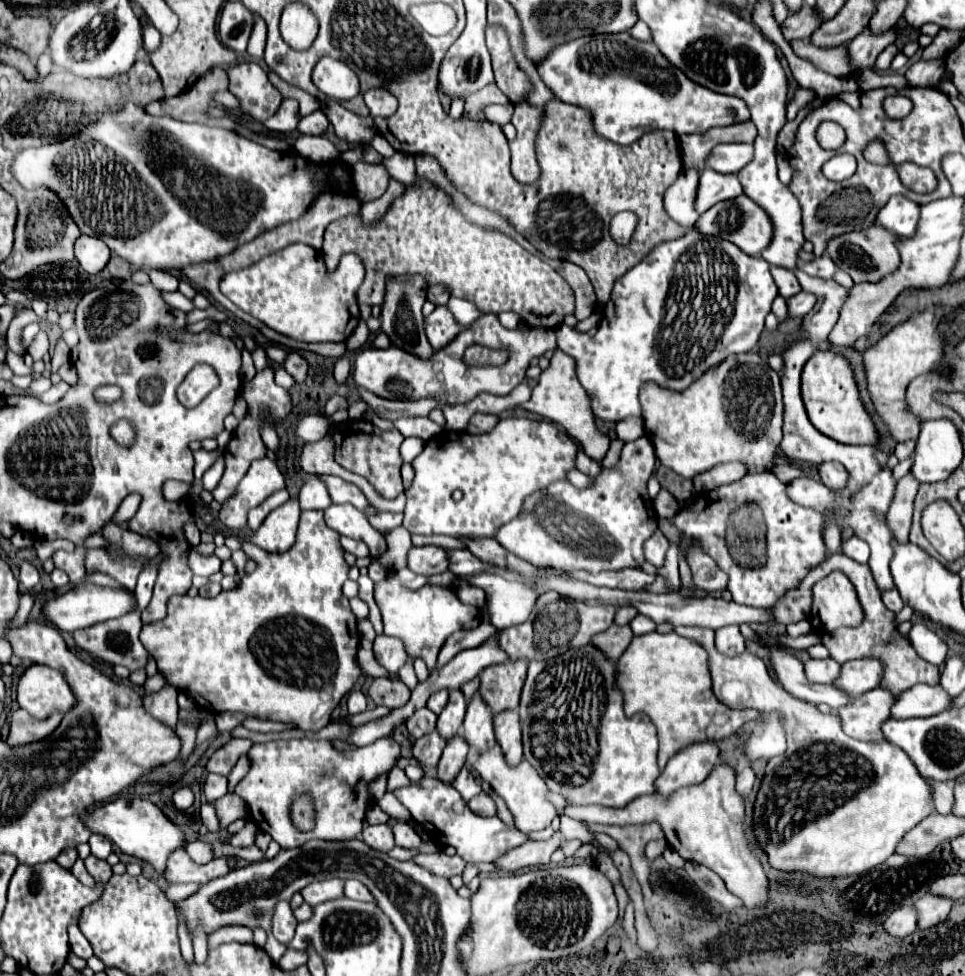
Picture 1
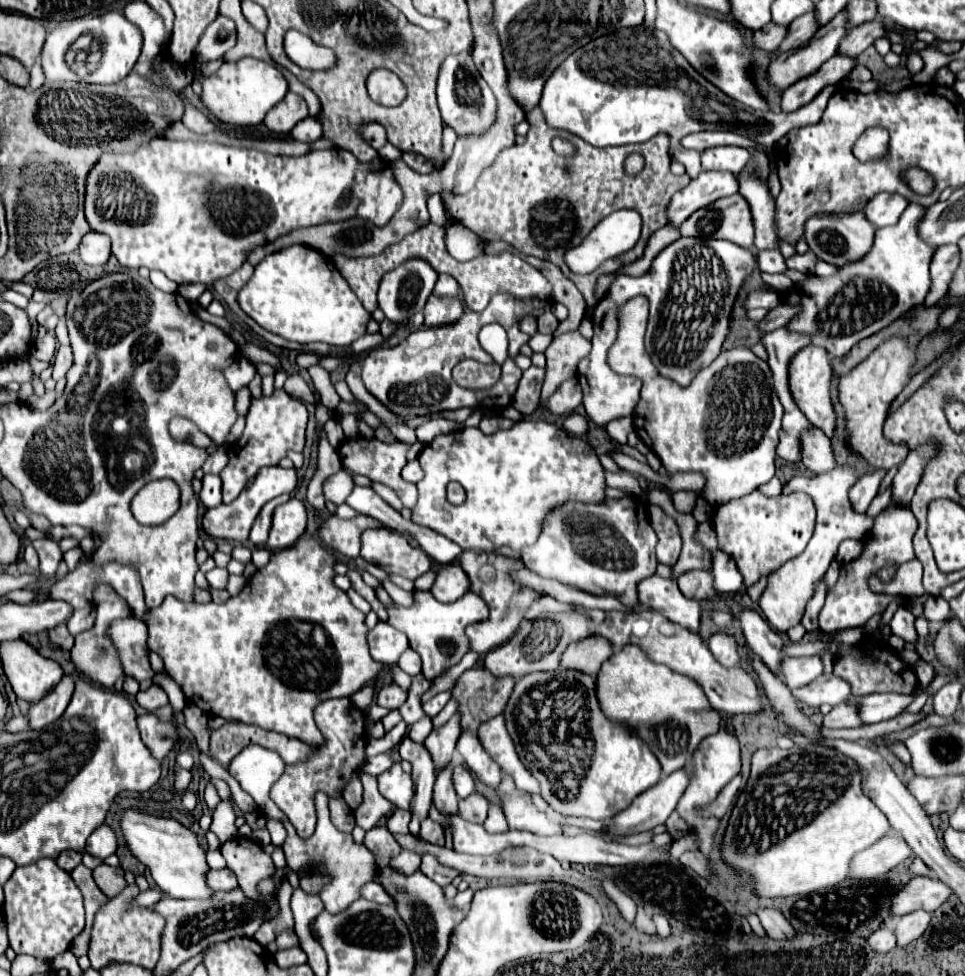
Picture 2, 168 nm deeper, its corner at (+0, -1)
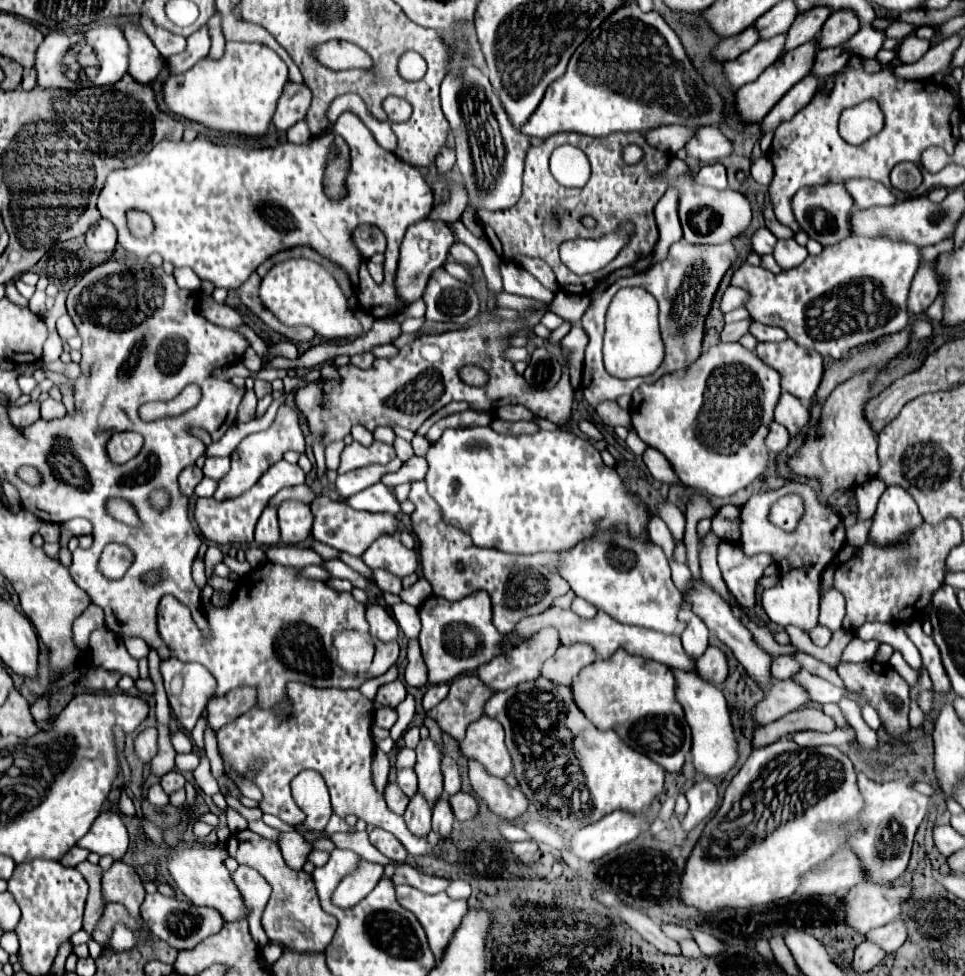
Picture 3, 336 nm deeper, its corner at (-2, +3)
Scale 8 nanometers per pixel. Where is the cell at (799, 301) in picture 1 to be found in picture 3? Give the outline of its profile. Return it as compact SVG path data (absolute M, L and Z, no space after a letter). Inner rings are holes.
M749 320L725 324L721 330L721 342L737 342L743 334L747 334L747 328L749 328Z

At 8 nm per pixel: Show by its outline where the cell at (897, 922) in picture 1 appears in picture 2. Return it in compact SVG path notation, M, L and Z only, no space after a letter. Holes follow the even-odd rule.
M883 926L879 930L875 930L871 936L869 936L869 946L875 948L877 952L889 952L891 948L897 946L897 936L891 928Z

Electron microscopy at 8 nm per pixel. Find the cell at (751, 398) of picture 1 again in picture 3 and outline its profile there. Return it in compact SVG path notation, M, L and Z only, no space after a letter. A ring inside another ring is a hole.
M739 342L717 344L703 352L687 370L675 370L661 376L653 384L641 384L633 392L629 408L631 424L647 446L665 454L685 486L707 496L727 498L757 480L767 468L767 448L763 444L763 436L767 436L769 424L773 422L779 392L779 372L763 364L755 352L749 352Z

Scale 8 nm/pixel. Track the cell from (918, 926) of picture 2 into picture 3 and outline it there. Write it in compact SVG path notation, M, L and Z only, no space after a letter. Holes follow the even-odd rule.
M893 920L881 928L875 928L871 932L867 932L865 940L881 946L887 954L895 952L907 938L907 930L905 930L905 922L903 920Z

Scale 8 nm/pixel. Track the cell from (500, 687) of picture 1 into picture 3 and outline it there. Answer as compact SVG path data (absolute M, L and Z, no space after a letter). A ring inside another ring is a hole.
M463 674L451 682L447 698L427 712L439 728L455 740L463 740L465 728L483 716L483 704L493 694L475 674Z

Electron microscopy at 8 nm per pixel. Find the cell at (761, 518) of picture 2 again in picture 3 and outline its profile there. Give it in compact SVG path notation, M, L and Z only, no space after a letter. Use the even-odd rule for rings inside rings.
M795 494L783 496L773 508L771 508L771 522L783 530L795 530L795 524L799 522L803 514L803 500Z

